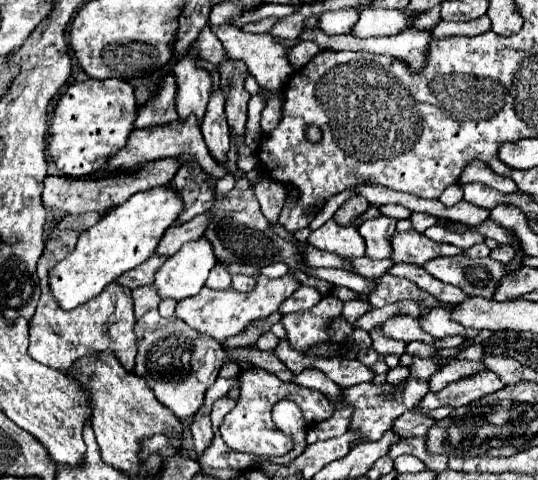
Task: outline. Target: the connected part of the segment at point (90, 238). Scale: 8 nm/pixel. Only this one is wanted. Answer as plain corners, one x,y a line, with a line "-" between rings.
156,186
134,194
124,204
108,210
96,226
80,234
74,252
52,268
50,288
58,304
64,310
72,310
98,296
102,288
120,274
154,256
164,232
174,224
176,216
180,216
180,208
184,208
184,204
180,204
180,196
176,196
170,186

